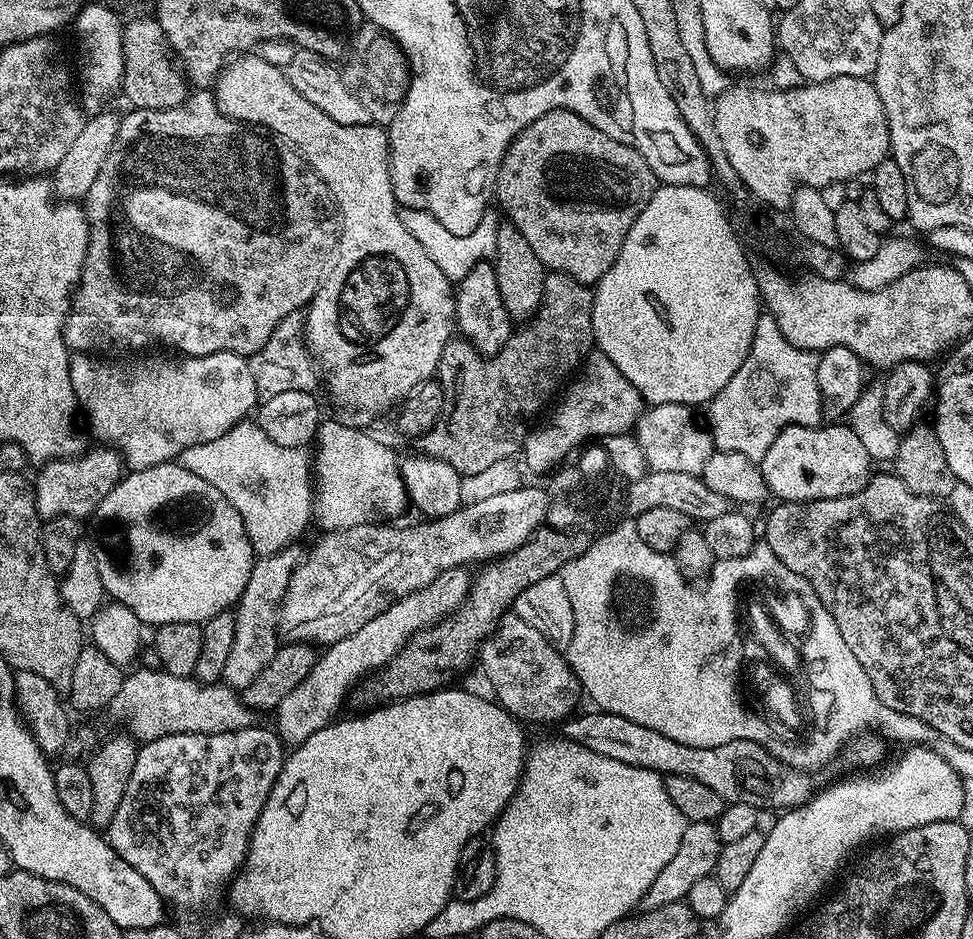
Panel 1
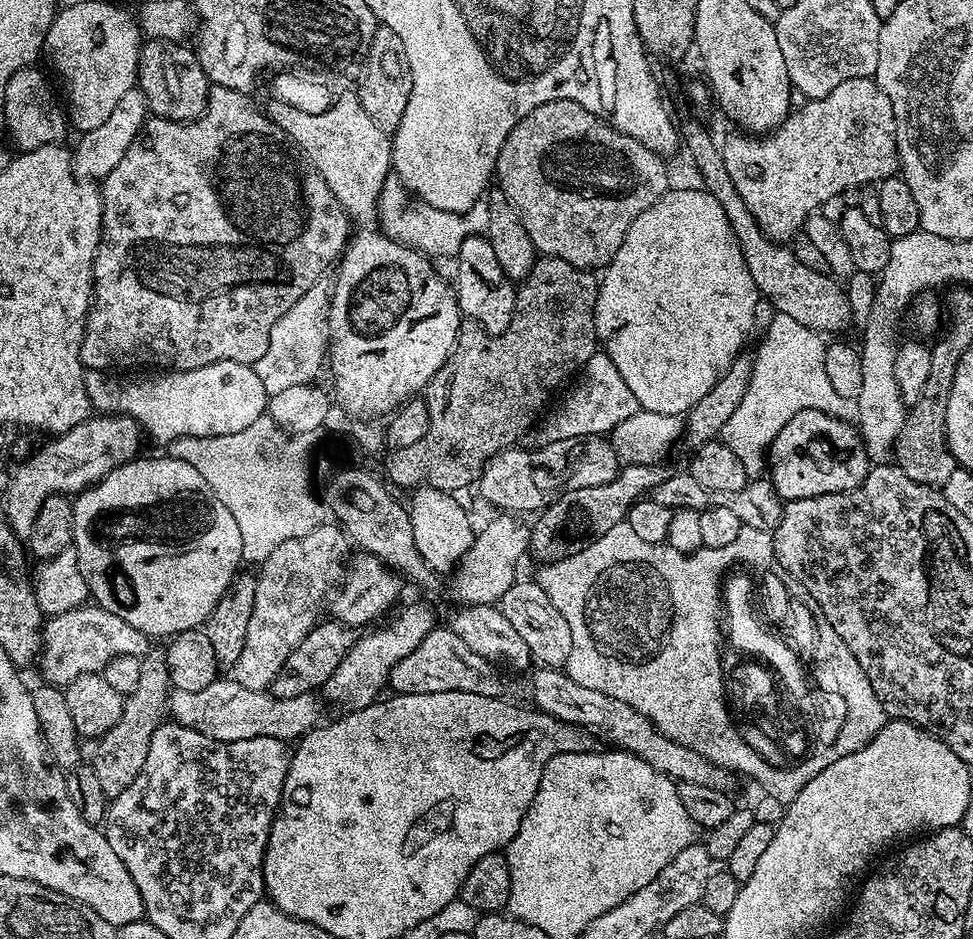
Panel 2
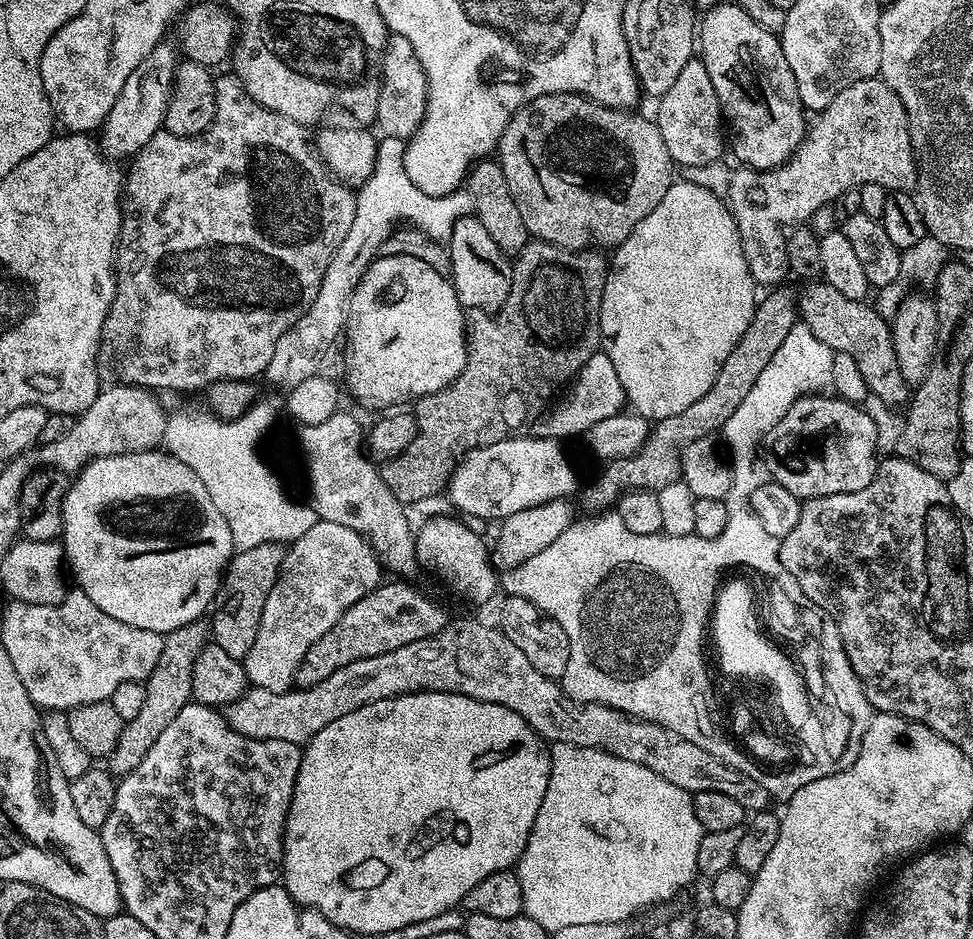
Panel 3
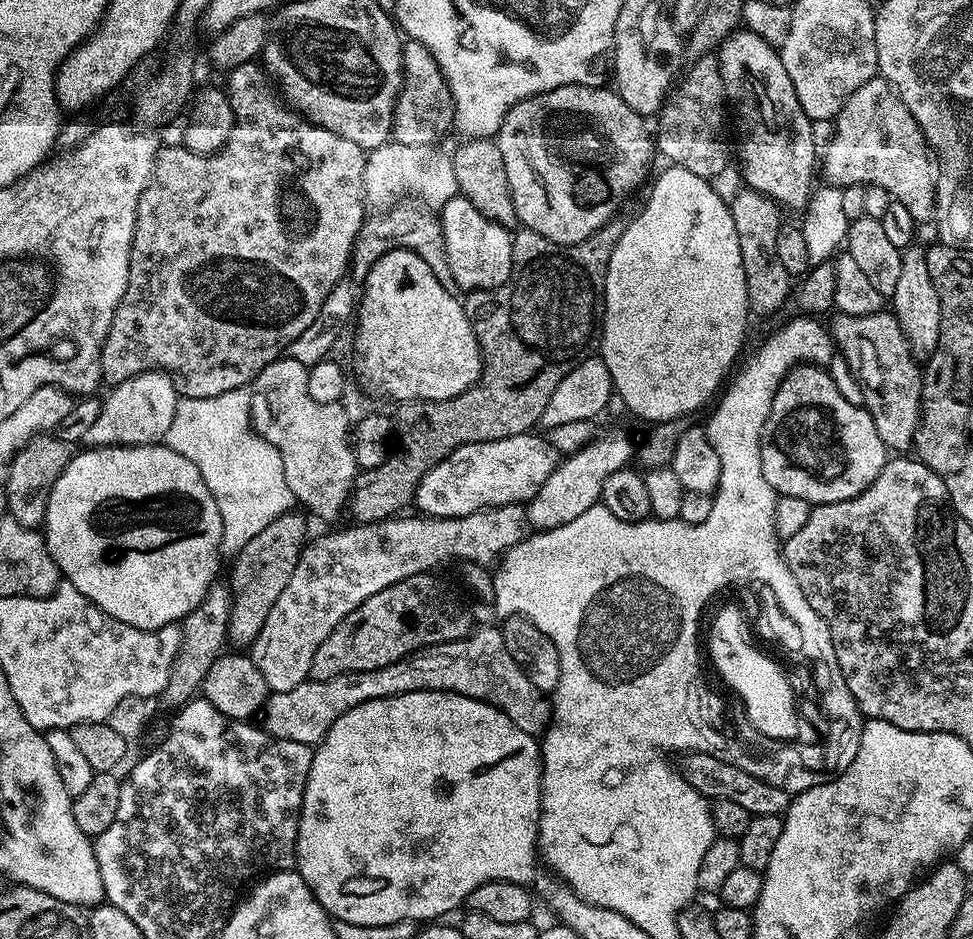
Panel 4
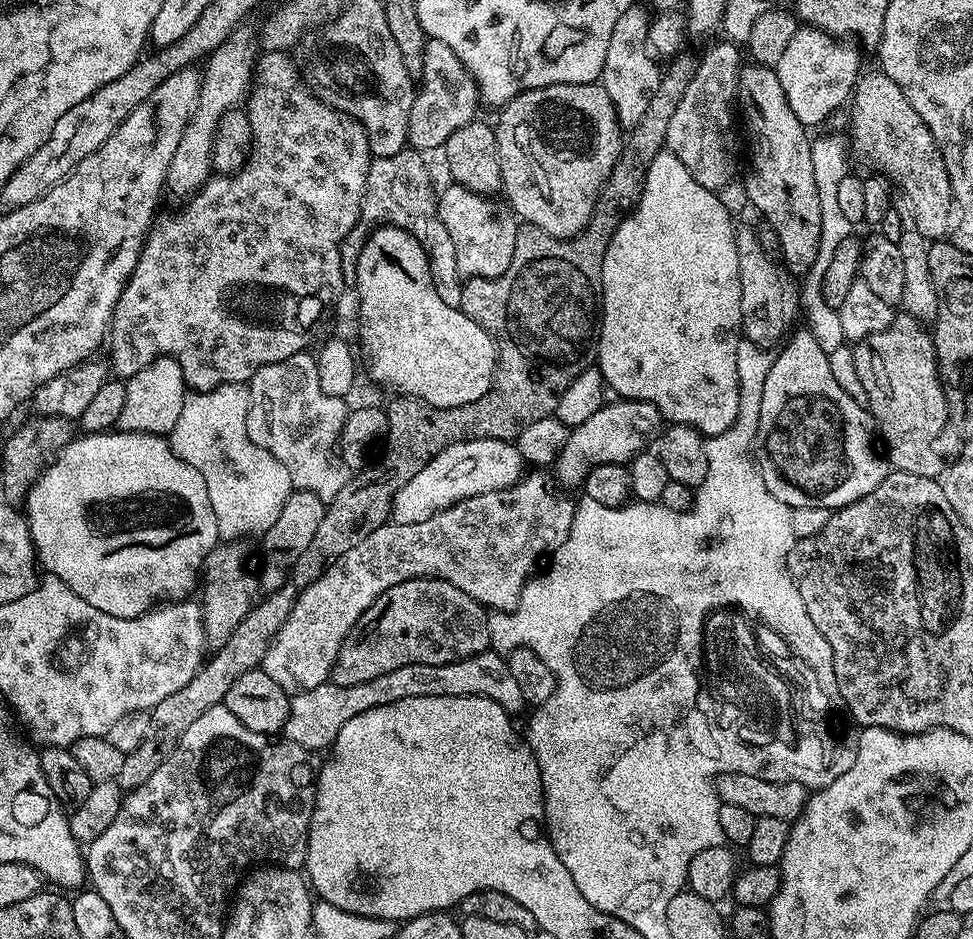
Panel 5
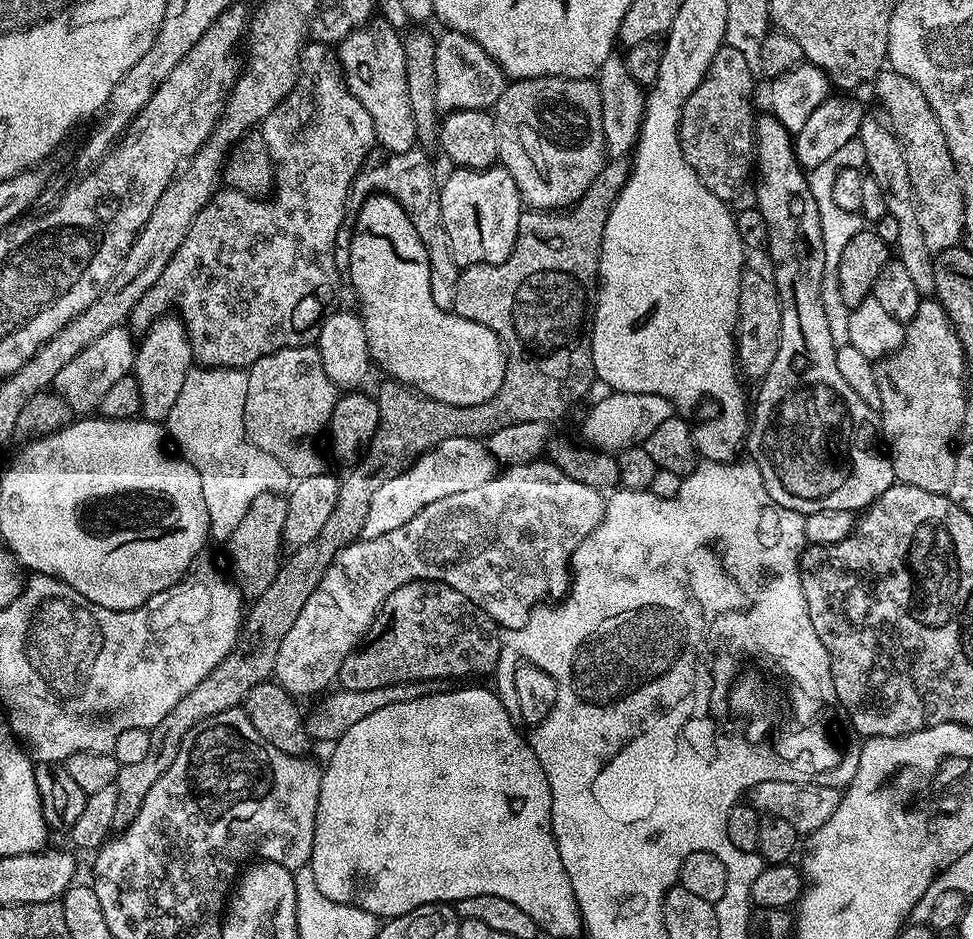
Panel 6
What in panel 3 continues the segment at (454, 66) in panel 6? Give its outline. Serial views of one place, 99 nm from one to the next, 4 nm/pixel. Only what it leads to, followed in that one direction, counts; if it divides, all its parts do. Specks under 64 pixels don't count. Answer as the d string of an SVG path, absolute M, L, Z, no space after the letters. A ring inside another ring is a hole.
M391 33L384 47L384 75L380 78L375 127L380 127L384 136L407 141L418 130L427 101L428 79L418 62L418 54L414 54L414 46L402 34Z

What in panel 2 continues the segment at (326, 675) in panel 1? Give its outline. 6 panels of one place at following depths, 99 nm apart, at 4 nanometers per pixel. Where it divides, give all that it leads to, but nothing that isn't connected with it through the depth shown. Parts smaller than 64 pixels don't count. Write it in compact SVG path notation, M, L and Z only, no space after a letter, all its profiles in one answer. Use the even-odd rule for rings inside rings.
M500 514L497 517L497 520L490 521L481 532L479 529L473 535L470 550L462 553L458 567L451 573L452 596L460 600L456 602L461 605L495 605L518 579L516 567L528 552L529 525L519 524L516 521L519 519L512 514ZM406 605L389 624L366 633L361 640L359 637L353 643L338 670L334 670L332 677L325 682L322 689L322 696L325 696L323 699L328 699L332 704L340 700L341 709L344 710L355 710L375 704L383 693L380 691L389 683L393 666L402 662L402 658L406 658L406 654L410 654L410 650L414 650L414 646L418 646L418 642L422 642L422 638L426 638L426 634L430 634L437 624L435 614L426 605Z

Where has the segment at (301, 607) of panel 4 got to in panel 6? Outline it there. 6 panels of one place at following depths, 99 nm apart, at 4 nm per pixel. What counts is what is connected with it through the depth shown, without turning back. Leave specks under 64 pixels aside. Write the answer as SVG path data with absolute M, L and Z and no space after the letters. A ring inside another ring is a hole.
M541 458L531 460L529 464L522 466L505 467L503 470L497 471L496 477L490 482L477 486L475 490L462 490L462 494L450 494L450 498L438 498L438 502L430 502L430 506L426 506L418 514L414 514L414 518L410 518L410 522L406 522L406 526L398 526L398 530L390 530L390 534L378 534L378 538L373 540L361 538L355 544L348 544L336 555L334 562L326 570L322 582L318 582L318 590L314 590L314 594L310 594L310 598L306 598L306 606L302 606L302 614L298 614L294 626L290 626L290 630L286 633L282 647L278 649L274 673L275 683L281 684L294 698L312 696L315 692L322 691L331 680L333 683L339 677L342 662L346 662L348 655L358 647L372 629L372 623L378 610L386 602L386 598L390 598L390 594L394 594L394 590L398 590L398 586L406 586L412 580L439 580L441 584L458 590L458 594L466 594L466 598L470 598L470 602L474 602L474 606L478 606L483 612L490 614L490 618L497 626L504 626L504 623L507 622L508 608L520 608L519 619L521 621L529 620L537 606L543 605L545 601L555 601L552 600L555 596L563 598L568 595L570 565L574 550L578 550L580 543L604 520L605 503L605 493L594 490L594 486L582 486L582 482L574 482L574 478L562 474L562 470L558 470L558 466L549 464L547 459Z

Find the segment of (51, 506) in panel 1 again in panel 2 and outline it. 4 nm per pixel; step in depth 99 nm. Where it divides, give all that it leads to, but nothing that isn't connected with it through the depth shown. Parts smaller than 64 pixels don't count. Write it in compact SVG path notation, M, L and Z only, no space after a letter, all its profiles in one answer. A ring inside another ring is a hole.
M92 414L78 426L49 439L52 440L49 444L41 448L39 445L30 458L15 465L16 469L8 480L8 497L2 504L2 510L8 516L13 532L27 538L30 526L34 526L34 518L38 518L38 510L42 510L42 502L46 502L46 498L79 494L106 478L106 474L118 470L118 466L137 459L141 455L140 436L140 423L132 416Z

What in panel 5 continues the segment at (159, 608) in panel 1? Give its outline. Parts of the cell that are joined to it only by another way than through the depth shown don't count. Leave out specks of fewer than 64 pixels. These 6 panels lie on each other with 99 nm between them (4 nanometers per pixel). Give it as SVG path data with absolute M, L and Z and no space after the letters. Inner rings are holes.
M113 430L77 435L36 479L34 486L28 492L27 508L26 521L32 544L36 547L39 567L47 575L66 582L66 586L70 586L70 590L74 590L74 594L78 594L82 602L90 602L90 606L102 610L102 614L114 614L114 618L134 618L161 602L179 602L185 599L191 593L188 591L195 584L197 587L198 577L204 567L204 559L220 540L218 522L214 518L214 506L210 506L210 494L206 494L206 482L202 482L202 474L198 474L194 466L179 460L174 454L171 443L165 437L145 432Z

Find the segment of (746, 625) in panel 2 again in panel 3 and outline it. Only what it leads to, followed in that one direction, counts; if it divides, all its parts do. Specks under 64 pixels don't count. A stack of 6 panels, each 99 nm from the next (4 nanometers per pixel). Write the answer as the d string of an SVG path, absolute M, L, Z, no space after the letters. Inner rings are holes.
M732 578L728 582L723 581L715 593L713 602L713 613L710 620L710 634L712 637L712 644L714 647L714 654L716 654L716 664L719 671L727 677L742 680L746 678L754 682L764 684L770 691L770 696L775 703L775 711L778 713L779 719L784 720L791 729L799 732L801 740L811 748L812 752L824 756L830 751L828 750L823 736L821 735L820 726L813 720L813 716L809 715L807 708L807 700L804 698L803 689L800 686L800 681L797 679L797 673L794 669L791 657L782 652L778 647L774 646L754 624L754 616L752 614L755 608L755 587L753 588L742 578Z

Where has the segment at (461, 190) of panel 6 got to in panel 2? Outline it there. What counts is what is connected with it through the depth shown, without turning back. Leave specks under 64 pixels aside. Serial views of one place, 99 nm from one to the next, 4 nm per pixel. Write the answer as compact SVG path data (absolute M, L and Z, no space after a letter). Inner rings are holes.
M481 234L466 238L462 242L460 251L455 257L456 263L456 284L454 280L454 291L456 301L460 303L460 311L465 317L473 320L477 329L489 332L492 336L502 334L506 326L510 326L510 318L514 318L514 306L516 305L517 285L506 274L502 274L502 266L498 266L498 258L494 258L494 246L490 246L487 235Z

